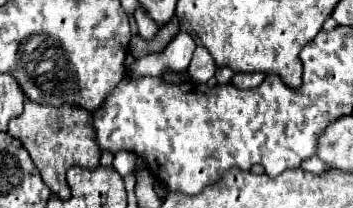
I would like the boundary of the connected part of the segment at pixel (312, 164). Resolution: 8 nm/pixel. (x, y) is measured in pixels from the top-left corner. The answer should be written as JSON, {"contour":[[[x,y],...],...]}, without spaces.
{"contour":[[[312,157],[312,159],[306,159],[302,165],[300,165],[304,171],[310,171],[310,173],[326,173],[330,171],[332,167],[326,167],[324,163],[320,163],[318,157]]]}

